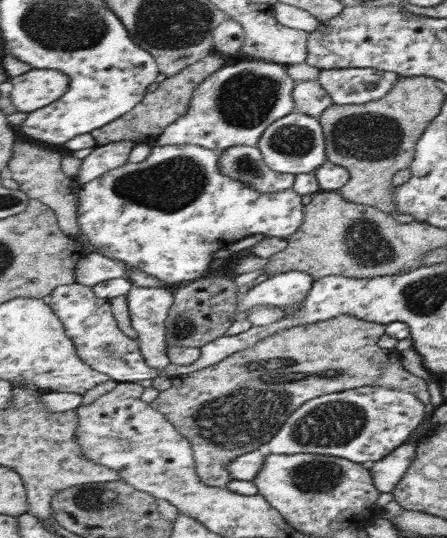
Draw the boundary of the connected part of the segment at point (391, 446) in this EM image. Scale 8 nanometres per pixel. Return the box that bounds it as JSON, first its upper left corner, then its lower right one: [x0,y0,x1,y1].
[265,386,423,469]

